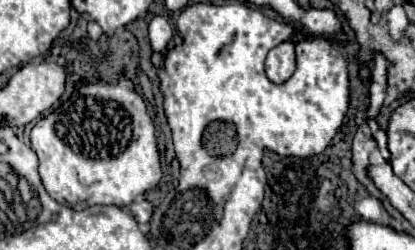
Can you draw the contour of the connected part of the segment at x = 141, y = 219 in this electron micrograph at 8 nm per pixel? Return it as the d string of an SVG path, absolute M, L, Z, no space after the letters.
M144 196L136 198L132 204L130 204L130 212L132 216L136 218L140 230L146 234L148 232L148 222L150 222L150 216L152 216L152 210L154 210L154 204L150 204L148 200L144 200Z

